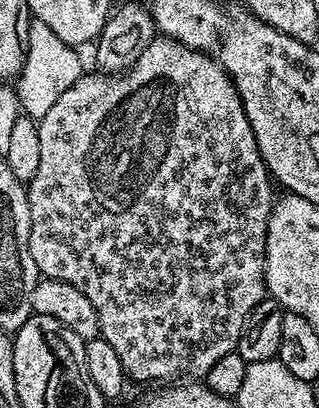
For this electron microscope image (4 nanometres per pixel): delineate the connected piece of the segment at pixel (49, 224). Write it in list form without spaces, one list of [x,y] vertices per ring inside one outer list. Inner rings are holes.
[[[153,38],[146,46],[146,50],[142,50],[142,54],[138,54],[138,58],[134,63],[129,68],[124,69],[123,72],[119,74],[96,75],[100,76],[91,76],[91,74],[80,76],[78,82],[74,82],[74,86],[70,86],[70,90],[66,90],[66,94],[62,94],[62,98],[58,98],[58,102],[54,102],[54,106],[50,106],[48,113],[38,121],[40,126],[38,130],[38,170],[35,171],[34,178],[27,181],[26,184],[30,212],[30,242],[28,243],[30,246],[30,255],[34,258],[34,266],[38,266],[41,277],[66,282],[70,286],[82,290],[82,294],[86,294],[86,298],[90,298],[90,306],[94,306],[94,314],[98,314],[98,326],[100,327],[99,339],[110,342],[110,347],[118,353],[118,358],[122,361],[122,366],[124,367],[124,375],[129,381],[164,380],[167,376],[180,376],[176,378],[204,378],[204,375],[219,360],[226,359],[228,355],[231,357],[235,353],[236,343],[242,334],[242,326],[246,322],[250,310],[254,310],[254,306],[258,306],[258,302],[266,299],[264,255],[266,254],[266,230],[268,229],[272,205],[274,203],[274,195],[272,196],[272,188],[274,189],[273,181],[270,179],[268,168],[260,156],[258,142],[254,138],[254,130],[246,118],[244,107],[240,102],[240,95],[236,87],[232,84],[232,80],[224,72],[224,69],[212,57],[207,56],[205,52],[187,48],[184,44],[178,43],[177,40]]]

